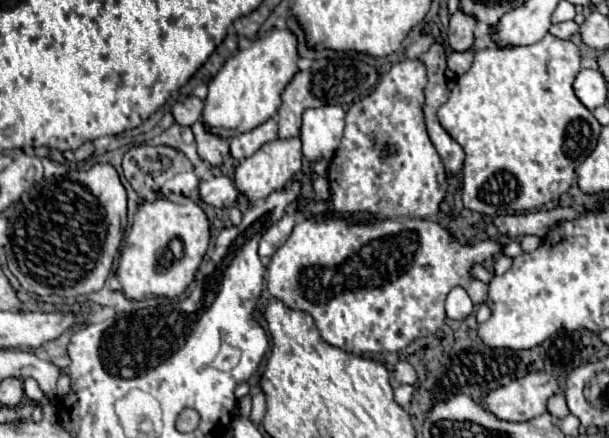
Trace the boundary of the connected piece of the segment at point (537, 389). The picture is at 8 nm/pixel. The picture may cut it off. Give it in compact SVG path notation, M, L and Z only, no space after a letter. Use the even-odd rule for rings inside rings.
M536 371L490 391L486 409L504 421L530 421L546 411L548 399L558 391L560 385L556 377Z

